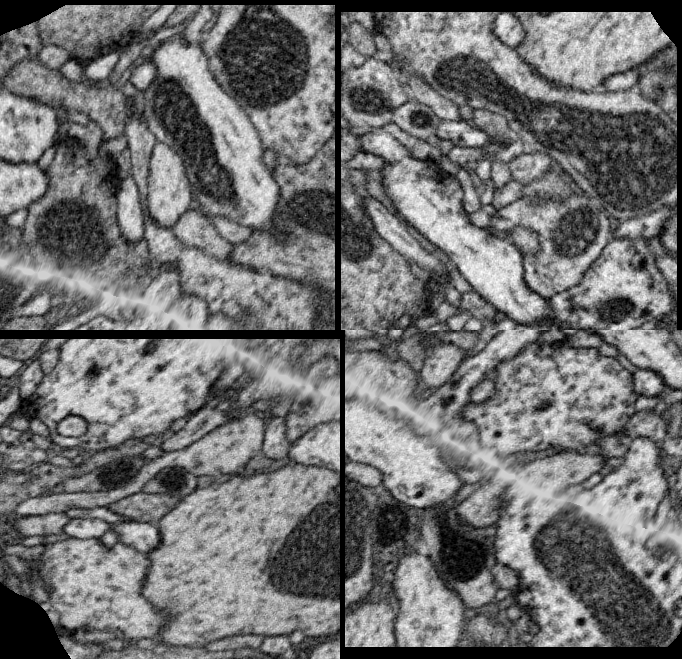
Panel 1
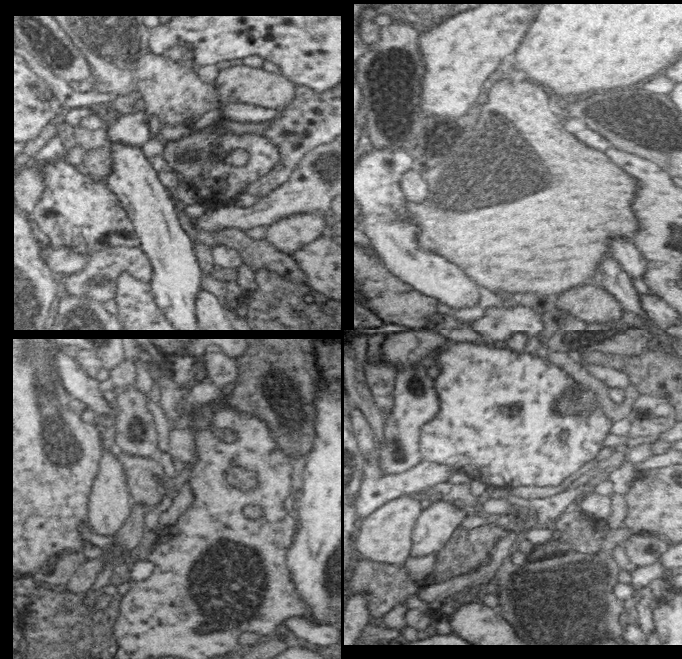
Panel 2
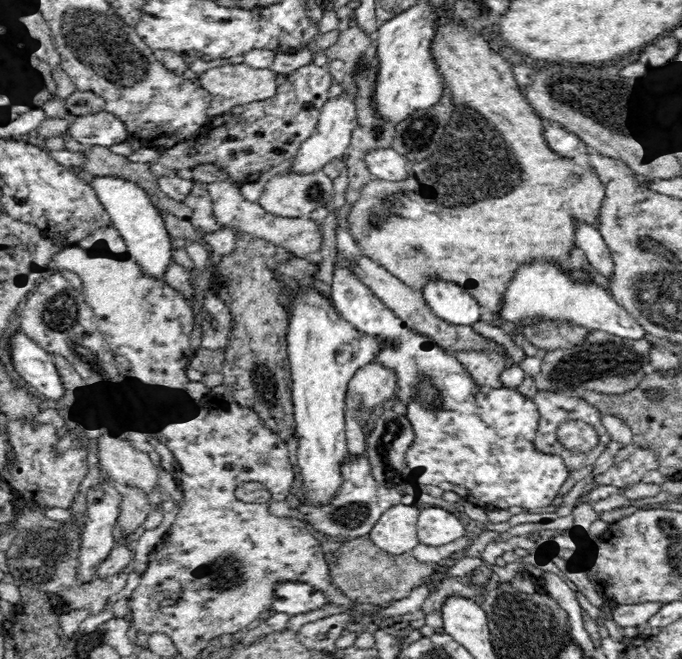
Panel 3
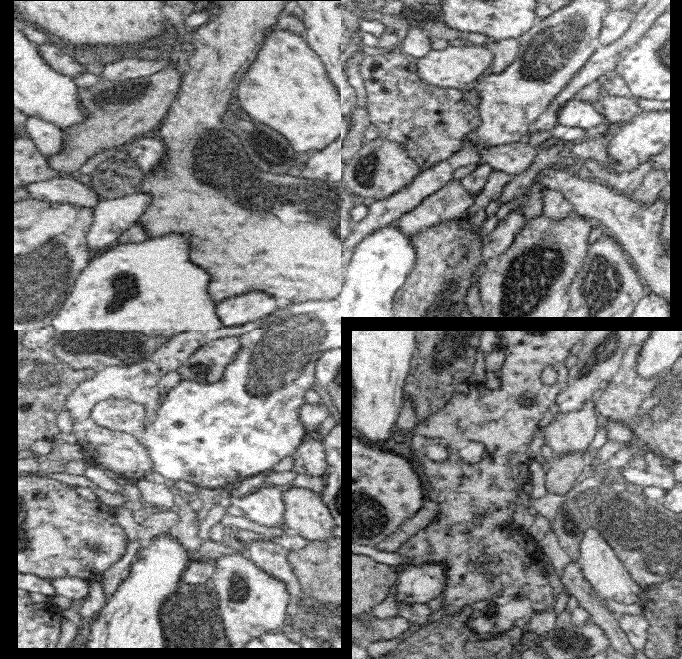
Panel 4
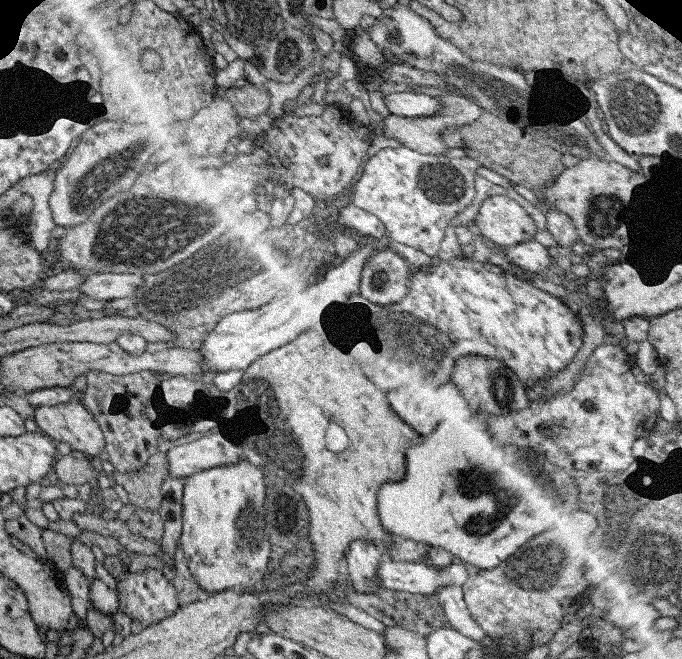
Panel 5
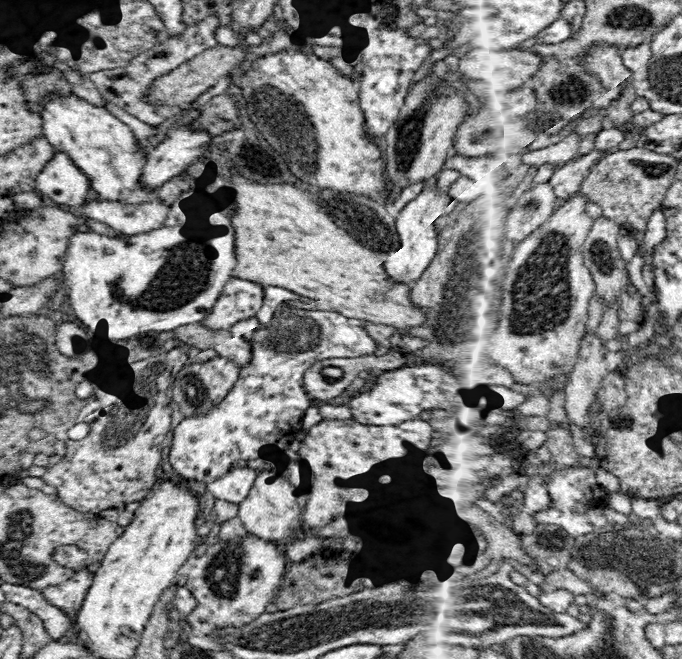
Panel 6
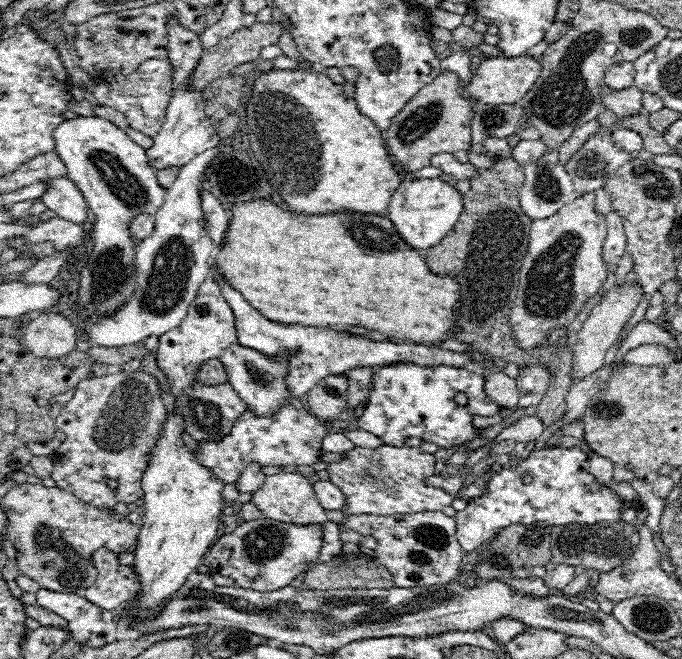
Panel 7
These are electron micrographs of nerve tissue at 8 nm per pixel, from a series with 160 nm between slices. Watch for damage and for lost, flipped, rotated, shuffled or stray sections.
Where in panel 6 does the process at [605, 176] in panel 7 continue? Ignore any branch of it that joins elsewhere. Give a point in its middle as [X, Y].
[567, 178]

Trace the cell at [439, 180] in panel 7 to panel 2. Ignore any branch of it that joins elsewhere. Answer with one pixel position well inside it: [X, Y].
[326, 559]

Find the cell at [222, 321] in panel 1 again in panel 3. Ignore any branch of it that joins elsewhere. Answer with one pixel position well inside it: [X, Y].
[393, 434]

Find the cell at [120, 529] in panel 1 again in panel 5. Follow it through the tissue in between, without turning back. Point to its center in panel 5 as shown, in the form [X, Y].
[420, 578]

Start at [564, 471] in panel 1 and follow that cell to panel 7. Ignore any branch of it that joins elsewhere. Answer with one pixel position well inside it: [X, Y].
[498, 81]

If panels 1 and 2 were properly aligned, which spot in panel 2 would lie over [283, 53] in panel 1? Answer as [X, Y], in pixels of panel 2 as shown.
[213, 576]

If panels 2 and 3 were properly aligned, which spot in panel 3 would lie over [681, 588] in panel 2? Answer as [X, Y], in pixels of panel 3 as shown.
[655, 638]

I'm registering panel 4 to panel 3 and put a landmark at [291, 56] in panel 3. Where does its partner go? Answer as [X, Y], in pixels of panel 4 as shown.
[387, 43]

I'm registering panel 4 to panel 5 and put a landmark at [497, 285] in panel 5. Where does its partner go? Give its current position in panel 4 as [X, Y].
[265, 449]

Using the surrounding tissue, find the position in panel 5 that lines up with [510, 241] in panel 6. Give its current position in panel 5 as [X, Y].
[120, 289]

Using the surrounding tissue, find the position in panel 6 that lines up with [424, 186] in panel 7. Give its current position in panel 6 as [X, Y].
[431, 187]

